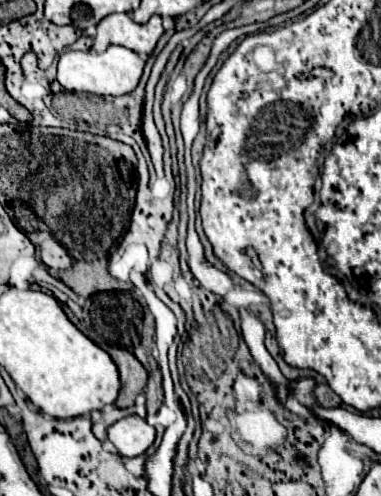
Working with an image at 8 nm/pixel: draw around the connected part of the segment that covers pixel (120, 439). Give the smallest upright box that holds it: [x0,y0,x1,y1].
[107,414,155,456]

